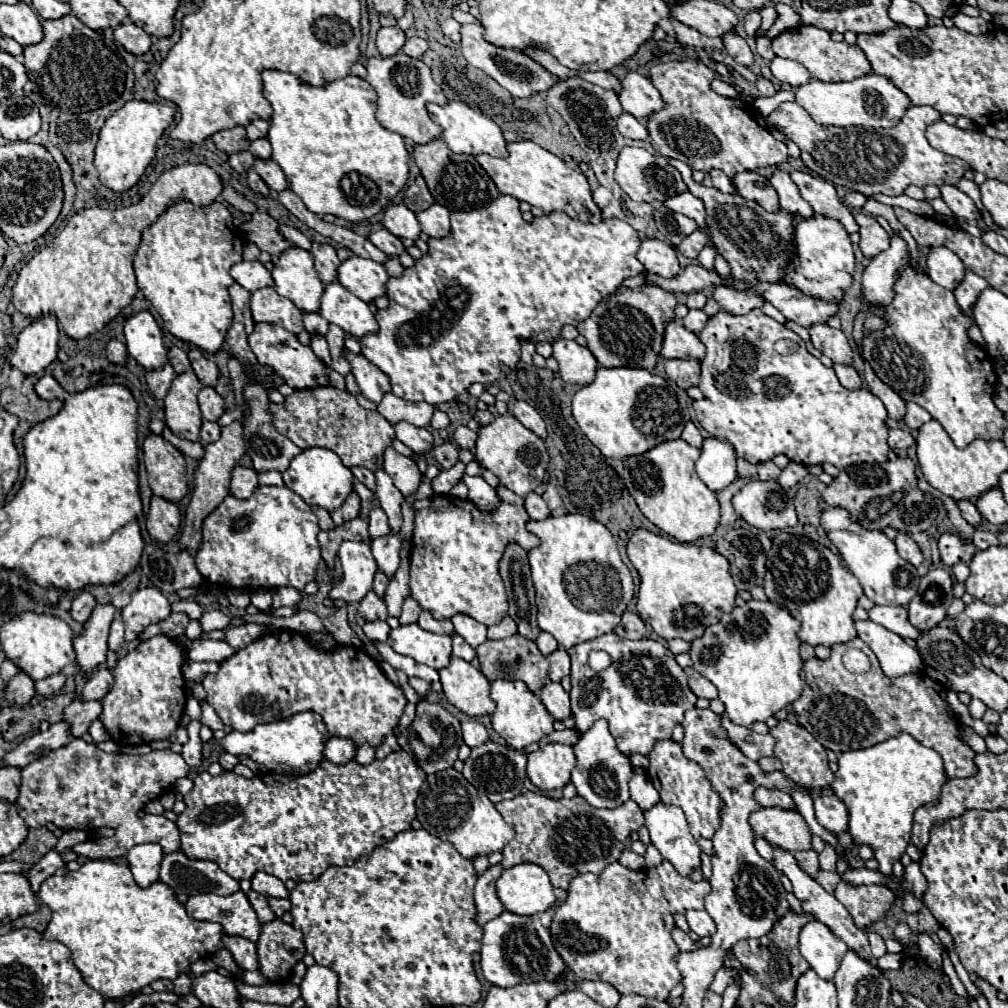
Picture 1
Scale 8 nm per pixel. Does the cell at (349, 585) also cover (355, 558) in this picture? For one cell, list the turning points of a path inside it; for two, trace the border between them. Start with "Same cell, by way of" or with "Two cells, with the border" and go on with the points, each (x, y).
Same cell, by way of (351, 572)

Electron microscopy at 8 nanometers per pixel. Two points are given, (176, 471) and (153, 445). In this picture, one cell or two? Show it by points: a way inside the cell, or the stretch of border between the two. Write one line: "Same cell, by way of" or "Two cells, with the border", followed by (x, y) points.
Same cell, by way of (167, 465)

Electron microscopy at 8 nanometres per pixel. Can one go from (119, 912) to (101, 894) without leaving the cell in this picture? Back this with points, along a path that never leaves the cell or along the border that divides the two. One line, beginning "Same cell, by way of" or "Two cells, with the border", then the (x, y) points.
Same cell, by way of (104, 911)

